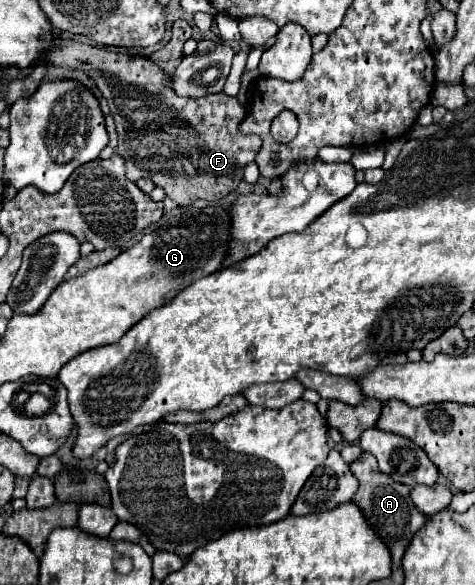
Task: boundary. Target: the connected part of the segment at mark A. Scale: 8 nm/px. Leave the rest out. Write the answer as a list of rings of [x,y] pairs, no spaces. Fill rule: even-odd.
[[[362,453],[352,465],[350,465],[354,477],[360,481],[360,489],[356,491],[354,495],[354,505],[360,507],[364,519],[368,521],[368,525],[374,529],[376,535],[380,535],[382,531],[382,543],[388,547],[390,555],[392,555],[392,565],[394,567],[400,567],[402,563],[402,557],[412,541],[412,537],[416,535],[418,529],[422,529],[428,521],[428,517],[424,513],[420,513],[412,499],[410,499],[410,489],[398,481],[394,481],[390,475],[382,473],[378,469],[378,463],[372,455],[368,453]]]

